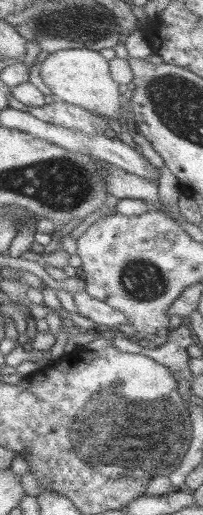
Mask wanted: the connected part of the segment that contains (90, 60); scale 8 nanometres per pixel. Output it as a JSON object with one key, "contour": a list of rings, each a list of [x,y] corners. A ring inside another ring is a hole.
{"contour":[[[73,48],[50,53],[40,63],[38,75],[41,79],[41,87],[55,100],[70,103],[76,107],[82,107],[86,112],[100,114],[104,118],[110,118],[118,122],[122,99],[118,84],[110,79],[109,67],[106,59],[96,51],[83,48]]]}

